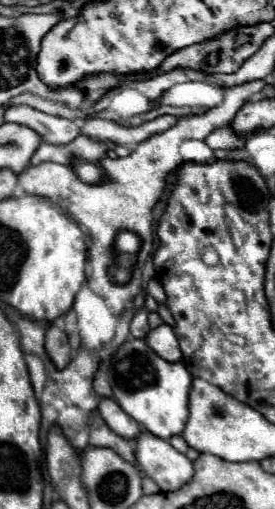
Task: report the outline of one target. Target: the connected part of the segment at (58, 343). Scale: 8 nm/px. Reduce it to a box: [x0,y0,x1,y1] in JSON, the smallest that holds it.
[46,325,70,369]

